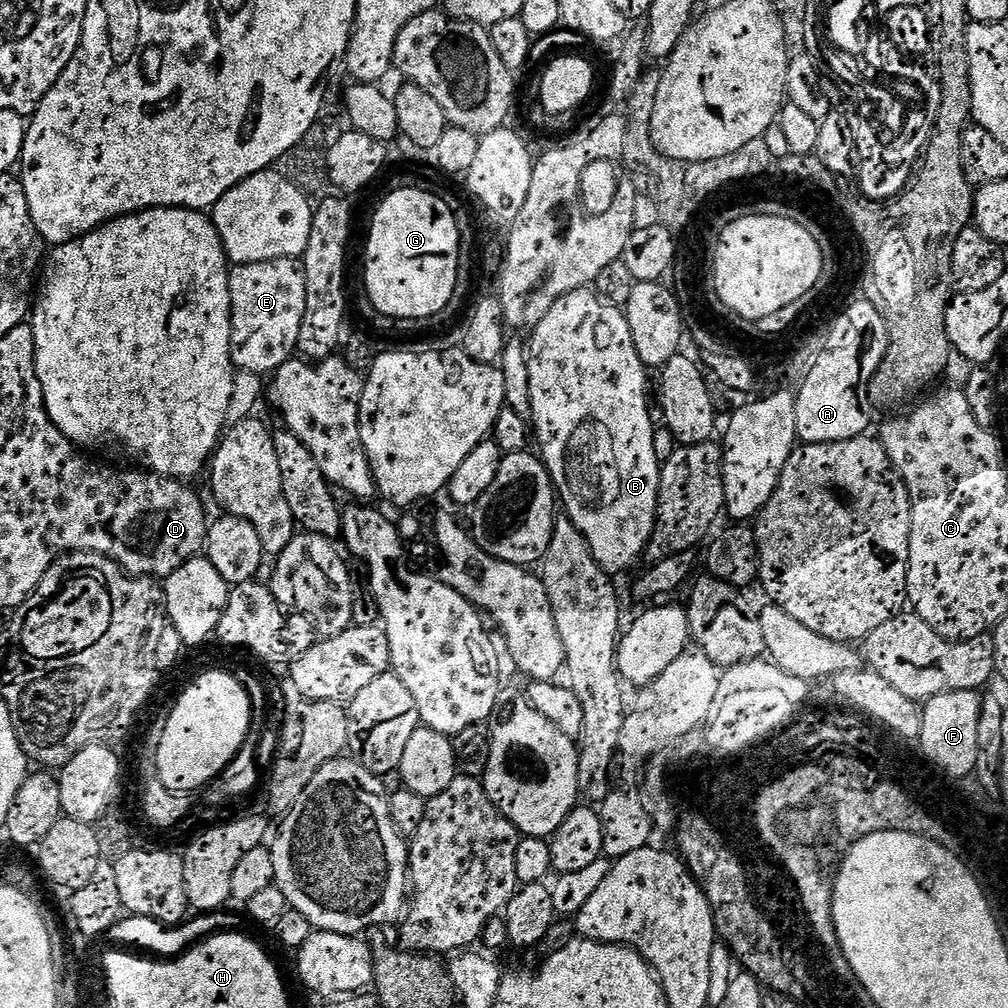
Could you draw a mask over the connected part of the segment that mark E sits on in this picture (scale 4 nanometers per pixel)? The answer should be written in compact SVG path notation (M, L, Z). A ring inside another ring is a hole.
M295 259L243 264L229 275L231 292L231 356L240 371L273 373L293 357L305 312L305 278Z

